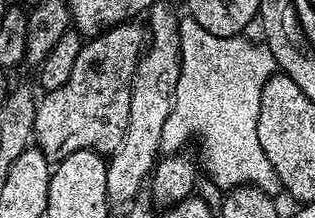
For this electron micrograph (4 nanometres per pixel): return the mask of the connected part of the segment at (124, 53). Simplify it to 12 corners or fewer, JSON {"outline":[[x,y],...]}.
{"outline":[[127,22],[87,39],[68,82],[38,100],[51,162],[124,142],[148,47]]}

